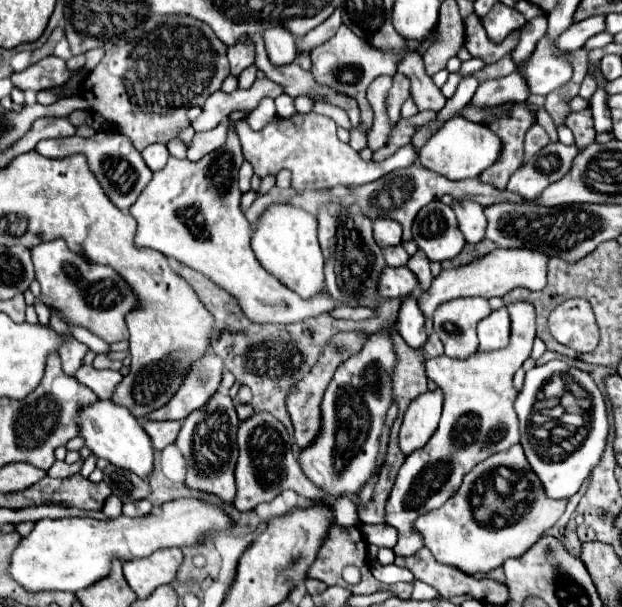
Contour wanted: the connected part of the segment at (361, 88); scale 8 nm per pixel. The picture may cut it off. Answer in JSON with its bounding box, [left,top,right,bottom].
[311,24,397,132]

